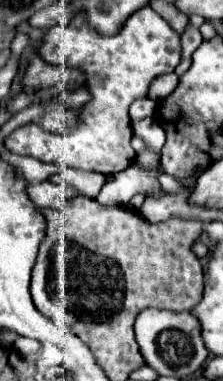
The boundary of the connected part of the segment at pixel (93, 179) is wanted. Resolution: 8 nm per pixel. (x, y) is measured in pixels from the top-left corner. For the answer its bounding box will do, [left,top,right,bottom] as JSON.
[60,169,106,197]

